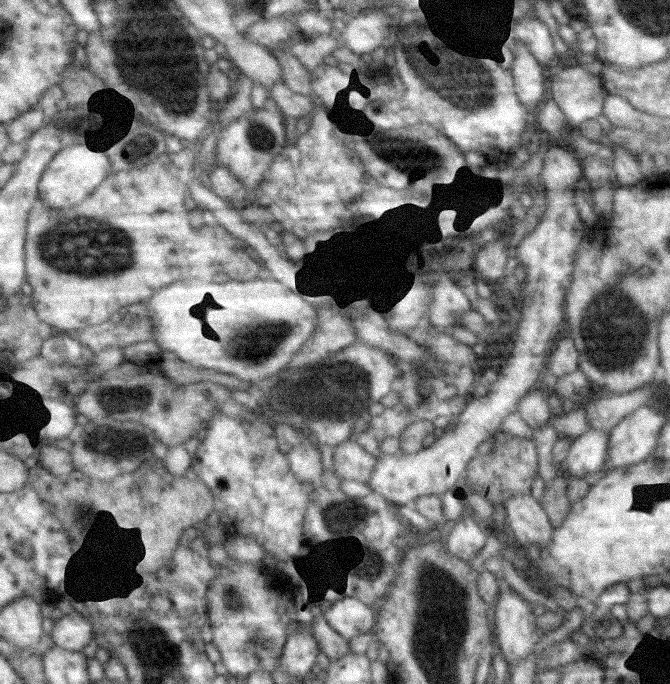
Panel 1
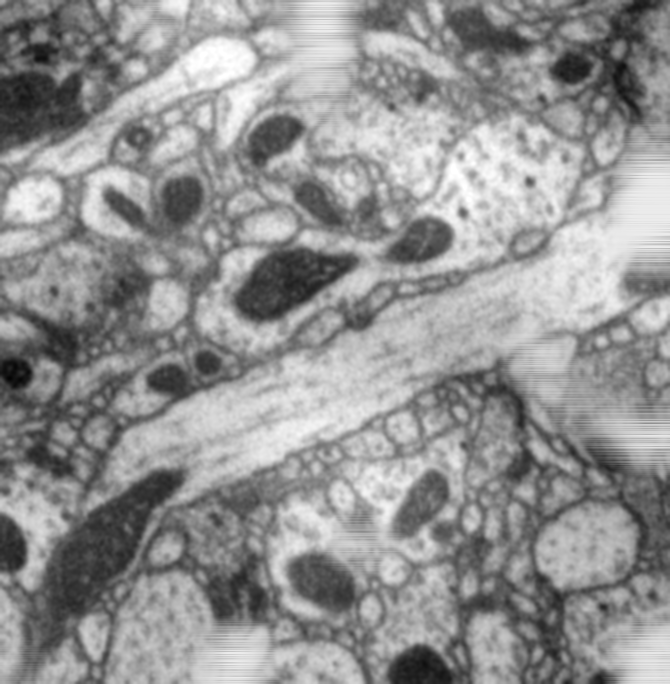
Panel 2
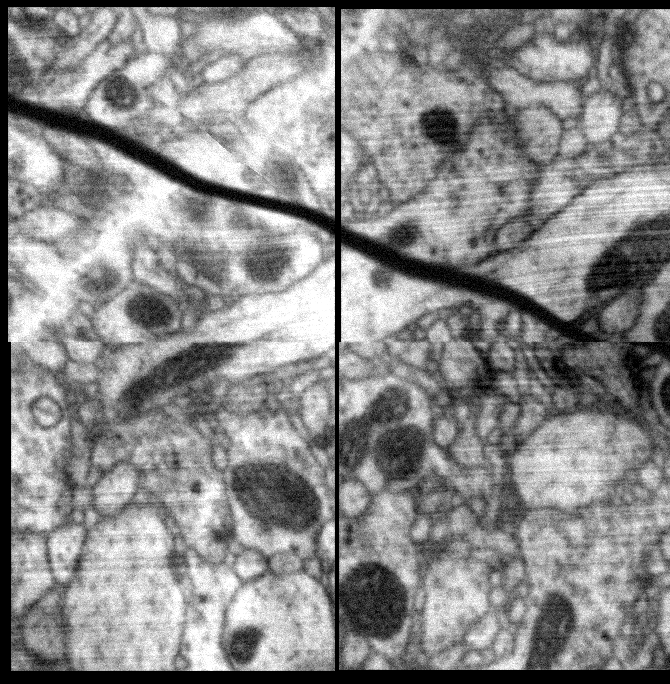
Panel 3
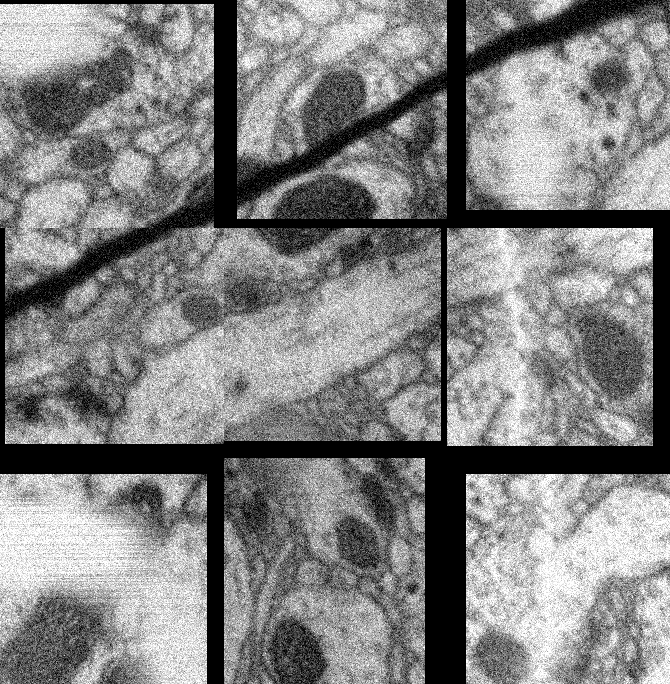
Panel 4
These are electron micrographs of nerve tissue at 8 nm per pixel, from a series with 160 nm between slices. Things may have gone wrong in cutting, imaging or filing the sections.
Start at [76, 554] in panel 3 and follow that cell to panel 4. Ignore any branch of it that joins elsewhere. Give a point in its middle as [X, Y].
[126, 619]

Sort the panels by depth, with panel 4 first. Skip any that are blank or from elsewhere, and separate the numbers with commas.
4, 2, 3, 1

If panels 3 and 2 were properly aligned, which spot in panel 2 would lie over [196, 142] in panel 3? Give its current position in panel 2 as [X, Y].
[226, 183]

